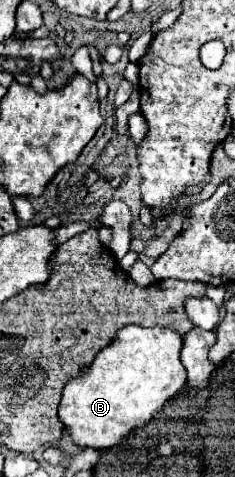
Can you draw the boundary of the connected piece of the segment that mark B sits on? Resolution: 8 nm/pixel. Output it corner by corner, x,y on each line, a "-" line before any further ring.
126,325
116,337
94,357
94,361
82,367
78,377
72,377
62,389
62,399
58,405
58,417
70,431
70,439
80,447
104,449
118,445
130,431
148,423
160,407
174,397
186,383
186,369
180,363
182,337
166,327
140,327

